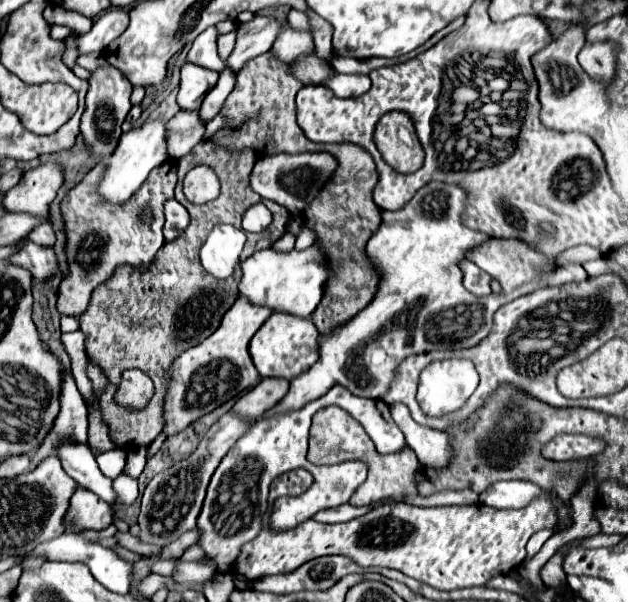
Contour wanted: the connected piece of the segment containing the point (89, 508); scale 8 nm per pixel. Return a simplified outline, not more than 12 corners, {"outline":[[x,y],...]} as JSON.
{"outline":[[78,485],[66,521],[68,533],[102,529],[108,503]]}

